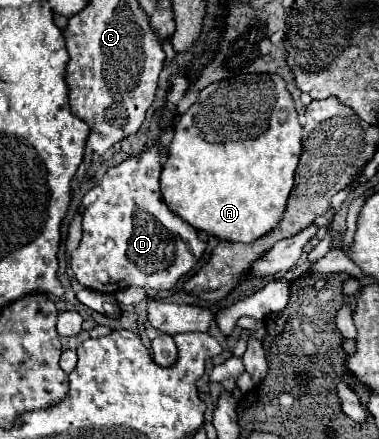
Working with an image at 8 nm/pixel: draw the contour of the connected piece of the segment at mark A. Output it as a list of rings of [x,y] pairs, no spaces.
[[[252,73],[216,81],[198,93],[198,99],[174,127],[174,139],[160,175],[162,199],[172,213],[190,223],[196,231],[232,243],[252,243],[282,221],[302,151],[300,139],[302,127],[298,113],[282,77]]]

